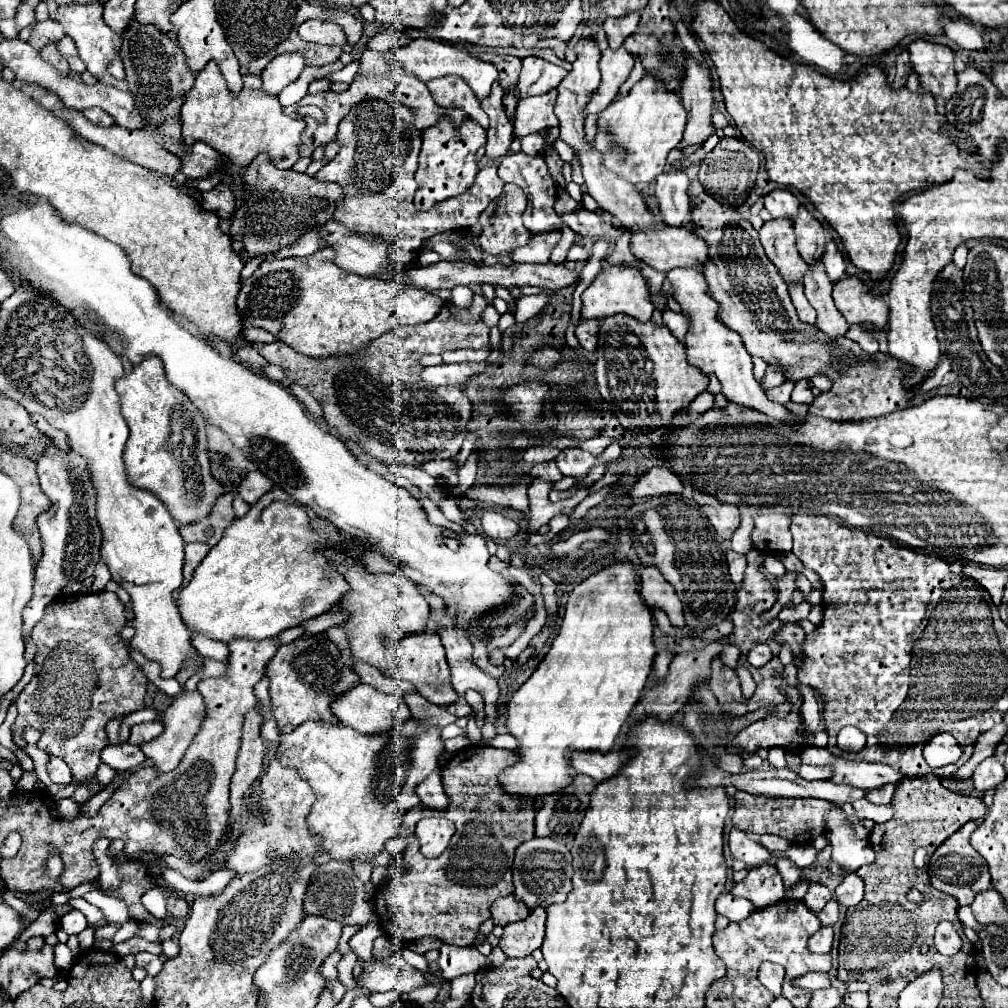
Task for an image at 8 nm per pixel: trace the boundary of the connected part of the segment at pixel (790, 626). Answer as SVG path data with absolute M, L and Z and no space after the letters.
M798 621L782 623L782 627L774 633L774 641L776 641L780 647L788 647L788 649L794 653L794 665L796 665L796 669L800 669L802 659L804 659L802 641L806 641L806 633L804 633L804 629L798 625Z

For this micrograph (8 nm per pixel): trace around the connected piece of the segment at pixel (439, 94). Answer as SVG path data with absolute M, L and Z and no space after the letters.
M440 77L426 83L434 101L440 107L454 107L464 109L474 121L478 121L484 129L488 129L488 115L480 109L476 95L460 77Z

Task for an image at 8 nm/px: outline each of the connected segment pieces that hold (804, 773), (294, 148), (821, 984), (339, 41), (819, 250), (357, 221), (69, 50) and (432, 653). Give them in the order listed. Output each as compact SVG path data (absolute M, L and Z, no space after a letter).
M800 765L798 773L802 778L813 781L813 780L828 780L832 777L832 771L830 769L816 769L814 766Z
M210 61L194 81L194 87L186 93L182 111L182 139L186 145L192 145L196 139L206 141L210 147L214 147L218 153L226 155L234 165L246 167L258 153L268 153L270 159L278 169L290 169L300 159L300 143L302 143L302 131L306 129L304 121L294 121L292 117L286 117L282 111L282 105L278 97L270 97L268 93L262 93L262 89L250 89L244 87L240 93L232 93L214 61Z
M806 973L802 977L796 977L794 979L794 985L798 987L806 987L810 991L816 991L816 989L824 989L830 985L830 975L828 973Z
M304 21L298 29L300 39L322 45L344 45L344 31L330 21Z
M800 205L798 209L798 217L794 219L794 233L796 233L798 253L806 263L814 263L814 259L822 257L826 235L822 223L810 213L806 205Z
M366 99L354 105L340 121L336 135L336 141L340 141L338 155L316 173L318 181L334 181L344 189L344 199L334 219L354 233L380 235L390 245L390 261L398 267L414 261L422 241L428 237L472 227L478 215L504 187L504 181L496 173L496 165L486 165L478 171L474 185L466 193L442 201L438 211L416 211L413 198L418 185L414 174L418 168L422 131L414 127L414 121L416 111L404 105L398 107L380 99Z
M62 37L58 43L56 43L58 51L62 53L62 57L66 57L66 61L70 63L70 71L74 73L82 73L86 67L84 65L78 65L78 59L76 59L76 45L72 41L72 37Z
M430 631L416 633L416 635L396 641L394 655L396 655L396 665L390 669L382 669L384 675L410 681L416 687L416 691L434 705L444 707L444 705L450 705L456 701L456 691L450 685L450 667L446 661L446 653L440 643L440 637L436 633L430 633Z

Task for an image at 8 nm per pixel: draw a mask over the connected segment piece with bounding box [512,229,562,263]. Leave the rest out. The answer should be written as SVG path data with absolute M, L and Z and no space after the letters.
M554 229L554 233L534 233L528 241L528 245L514 249L512 261L516 263L548 263L552 247L560 241L560 231Z

